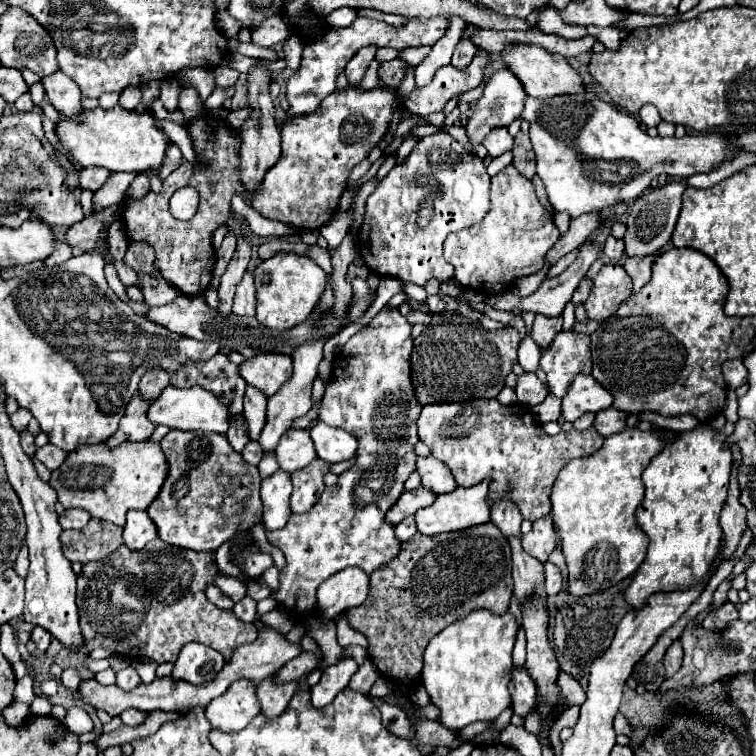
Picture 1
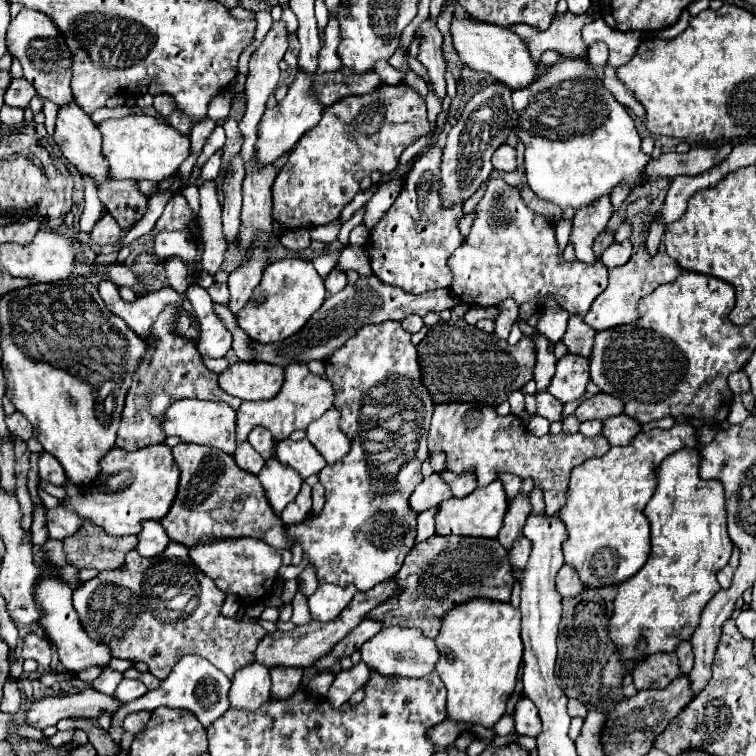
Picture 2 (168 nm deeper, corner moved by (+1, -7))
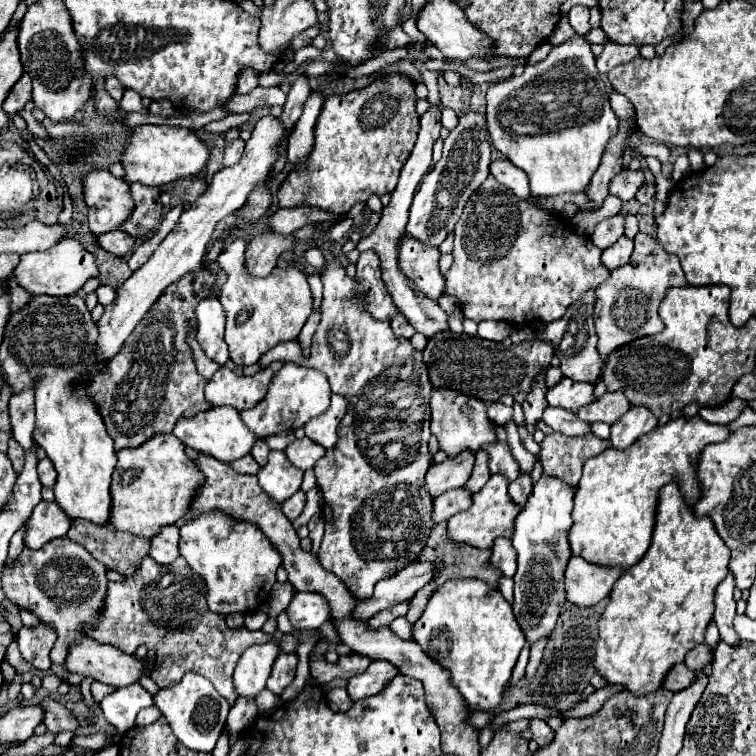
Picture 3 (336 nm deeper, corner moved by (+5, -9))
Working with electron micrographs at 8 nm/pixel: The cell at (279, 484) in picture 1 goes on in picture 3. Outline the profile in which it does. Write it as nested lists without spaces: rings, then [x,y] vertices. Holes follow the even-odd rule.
[[[270,452],[268,464],[262,466],[256,476],[258,476],[262,490],[272,500],[282,504],[286,498],[290,498],[292,494],[296,494],[300,490],[302,474],[304,472],[300,472],[300,470],[292,468],[292,464],[288,464],[288,458],[284,456],[284,452]]]

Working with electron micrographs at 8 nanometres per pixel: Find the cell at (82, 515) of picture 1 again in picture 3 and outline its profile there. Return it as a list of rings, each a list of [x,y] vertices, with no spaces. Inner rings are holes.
[[[42,500],[26,522],[28,530],[24,536],[24,544],[32,550],[38,550],[46,542],[66,536],[66,532],[70,530],[70,524],[72,524],[72,518],[60,508],[60,504]]]

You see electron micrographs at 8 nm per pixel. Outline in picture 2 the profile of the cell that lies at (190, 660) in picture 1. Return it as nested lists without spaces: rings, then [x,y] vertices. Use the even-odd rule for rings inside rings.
[[[184,656],[174,666],[174,670],[170,672],[170,676],[160,684],[160,688],[156,688],[152,692],[146,692],[136,702],[124,704],[114,714],[114,724],[118,726],[132,712],[138,712],[138,710],[152,712],[152,710],[156,710],[160,706],[166,706],[166,708],[176,708],[176,710],[192,712],[198,718],[198,722],[204,728],[208,728],[208,726],[212,726],[212,722],[216,718],[220,718],[230,708],[228,706],[228,690],[230,690],[230,680],[216,666],[212,666],[206,658],[202,658],[202,656]]]

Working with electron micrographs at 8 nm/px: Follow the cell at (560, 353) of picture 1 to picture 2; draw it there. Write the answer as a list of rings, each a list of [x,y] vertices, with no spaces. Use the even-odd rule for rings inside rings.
[[[566,354],[556,364],[556,374],[548,386],[548,392],[560,402],[572,402],[584,396],[588,380],[588,362],[582,356]]]

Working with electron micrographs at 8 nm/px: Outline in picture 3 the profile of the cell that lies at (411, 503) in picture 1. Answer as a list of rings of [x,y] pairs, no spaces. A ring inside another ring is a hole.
[[[464,452],[460,460],[444,460],[442,464],[430,466],[426,474],[426,484],[424,484],[426,492],[432,498],[438,498],[448,490],[462,488],[468,480],[468,472],[472,470],[472,460],[474,460],[474,454]]]

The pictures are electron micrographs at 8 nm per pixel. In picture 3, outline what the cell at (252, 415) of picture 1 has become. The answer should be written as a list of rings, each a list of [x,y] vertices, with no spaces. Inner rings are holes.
[[[256,440],[256,444],[252,446],[252,456],[254,456],[254,460],[260,464],[260,466],[264,466],[266,464],[266,460],[268,460],[268,452],[270,452],[270,448],[268,448],[268,444],[266,444],[266,440]]]

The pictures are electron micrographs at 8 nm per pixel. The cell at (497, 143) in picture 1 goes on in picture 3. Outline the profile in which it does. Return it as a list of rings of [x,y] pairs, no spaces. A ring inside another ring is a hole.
[[[498,158],[490,164],[490,174],[510,190],[514,190],[522,200],[530,198],[528,192],[528,178],[524,176],[524,170],[516,168],[508,158]]]

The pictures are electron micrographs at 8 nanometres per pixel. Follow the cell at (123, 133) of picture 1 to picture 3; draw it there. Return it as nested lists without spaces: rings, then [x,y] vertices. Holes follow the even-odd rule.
[[[142,124],[130,130],[128,144],[122,152],[124,182],[142,182],[146,186],[164,186],[178,178],[196,176],[208,162],[210,150],[194,130],[168,124]]]

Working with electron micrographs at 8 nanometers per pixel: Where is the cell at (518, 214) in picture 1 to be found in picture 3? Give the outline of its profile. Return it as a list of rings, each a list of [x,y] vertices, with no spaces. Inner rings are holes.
[[[492,176],[470,196],[454,234],[454,264],[446,272],[446,294],[458,298],[462,312],[474,322],[554,322],[584,292],[596,290],[610,276],[600,262],[602,250],[590,238],[576,236],[562,220],[520,200]]]

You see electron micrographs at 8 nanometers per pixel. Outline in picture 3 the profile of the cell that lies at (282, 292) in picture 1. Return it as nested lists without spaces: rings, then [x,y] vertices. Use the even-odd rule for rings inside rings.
[[[237,238],[220,252],[218,266],[228,274],[226,284],[220,288],[218,300],[226,312],[226,344],[230,358],[238,366],[258,362],[258,358],[284,340],[296,340],[304,322],[312,314],[312,292],[308,280],[296,268],[276,268],[266,278],[251,276],[246,272],[247,243]]]

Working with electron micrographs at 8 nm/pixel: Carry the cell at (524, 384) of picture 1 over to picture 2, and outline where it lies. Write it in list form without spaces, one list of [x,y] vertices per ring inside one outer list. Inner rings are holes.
[[[540,392],[536,394],[536,402],[538,402],[538,414],[548,418],[550,422],[560,422],[562,420],[562,404],[548,392]]]

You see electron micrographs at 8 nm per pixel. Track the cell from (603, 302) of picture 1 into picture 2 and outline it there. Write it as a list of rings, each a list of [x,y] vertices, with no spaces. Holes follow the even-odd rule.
[[[640,248],[624,266],[610,270],[608,288],[592,302],[584,320],[596,330],[608,330],[608,328],[616,328],[616,326],[634,322],[636,318],[640,318],[640,314],[638,314],[640,298],[644,298],[646,294],[650,294],[656,286],[660,286],[664,282],[674,282],[680,274],[682,274],[682,270],[680,270],[678,262],[674,262],[666,252],[648,254],[646,248]]]

